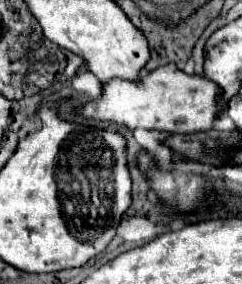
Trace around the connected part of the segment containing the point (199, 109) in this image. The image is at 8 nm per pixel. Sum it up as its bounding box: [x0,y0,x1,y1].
[74,64,218,132]

